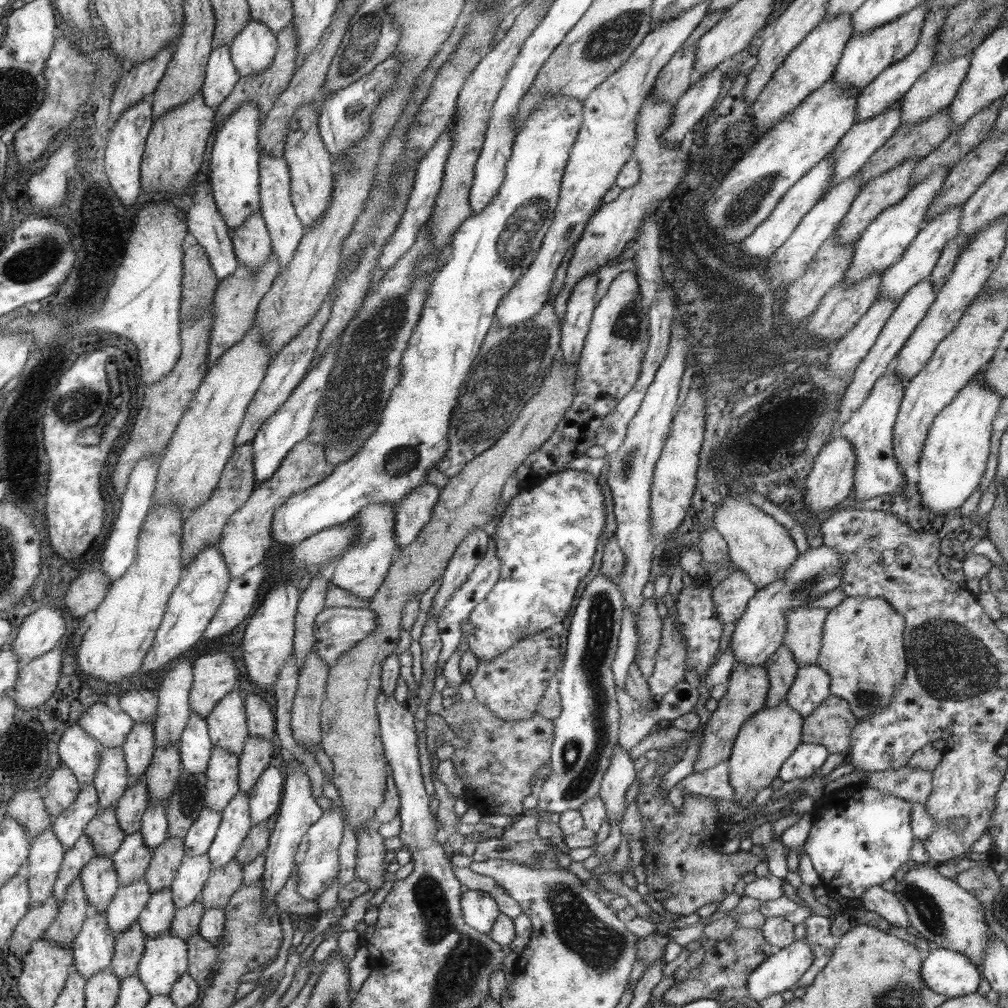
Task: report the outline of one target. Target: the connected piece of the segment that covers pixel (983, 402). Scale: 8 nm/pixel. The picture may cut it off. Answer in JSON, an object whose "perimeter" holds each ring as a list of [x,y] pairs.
{"perimeter":[[[983,367],[958,393],[946,408],[936,415],[929,438],[919,459],[918,490],[921,503],[935,514],[950,514],[960,508],[977,489],[991,453],[992,422],[1001,403],[1001,396],[995,394],[983,382]]]}

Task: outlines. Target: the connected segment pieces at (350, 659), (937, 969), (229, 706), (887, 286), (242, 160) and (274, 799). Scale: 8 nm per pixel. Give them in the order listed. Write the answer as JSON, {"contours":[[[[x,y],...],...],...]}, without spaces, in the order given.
{"contours":[[[[560,358],[551,364],[539,391],[531,396],[519,418],[494,447],[476,456],[458,475],[450,477],[441,488],[439,499],[432,507],[431,519],[420,531],[414,543],[398,550],[382,586],[370,598],[367,607],[376,613],[376,630],[330,667],[325,700],[321,706],[321,742],[324,752],[334,764],[333,783],[340,792],[349,823],[357,830],[368,823],[376,825],[375,812],[386,795],[386,760],[378,738],[379,711],[376,697],[380,695],[384,661],[395,654],[400,641],[400,626],[405,603],[422,596],[447,570],[465,538],[475,530],[485,530],[493,519],[502,488],[532,452],[539,450],[551,438],[560,420],[575,400],[575,380],[579,378],[577,362],[566,364]]],[[[934,946],[923,961],[922,977],[930,990],[948,999],[974,994],[982,979],[979,967],[972,964],[969,958]]],[[[236,688],[224,696],[205,718],[213,746],[225,748],[228,753],[240,757],[248,739],[246,730],[246,703]]],[[[954,207],[954,209],[944,211],[940,217],[926,222],[925,227],[906,248],[899,262],[884,271],[879,296],[887,296],[887,298],[893,298],[899,302],[913,287],[928,280],[934,274],[944,246],[950,239],[956,238],[960,229],[960,218],[962,218],[962,207]]],[[[245,102],[239,110],[230,116],[220,132],[214,136],[212,154],[210,154],[210,185],[214,194],[214,203],[218,205],[218,213],[230,231],[241,226],[250,215],[260,210],[259,190],[259,108],[255,102]]],[[[270,766],[249,792],[251,821],[253,826],[266,823],[272,814],[276,814],[280,808],[283,795],[284,774]]]]}

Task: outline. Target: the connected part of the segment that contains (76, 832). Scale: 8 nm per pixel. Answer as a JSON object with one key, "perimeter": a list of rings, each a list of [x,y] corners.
{"perimeter":[[[82,784],[78,798],[53,820],[52,828],[65,850],[70,850],[84,834],[87,824],[97,815],[99,802],[93,784]]]}

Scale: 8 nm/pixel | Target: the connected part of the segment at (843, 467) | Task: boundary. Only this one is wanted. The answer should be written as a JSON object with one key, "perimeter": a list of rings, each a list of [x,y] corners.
{"perimeter":[[[838,434],[835,438],[831,438],[819,452],[819,456],[815,459],[815,464],[807,476],[806,488],[803,490],[805,508],[816,515],[838,508],[842,504],[842,500],[848,498],[848,494],[853,490],[854,471],[855,456],[852,445]]]}

